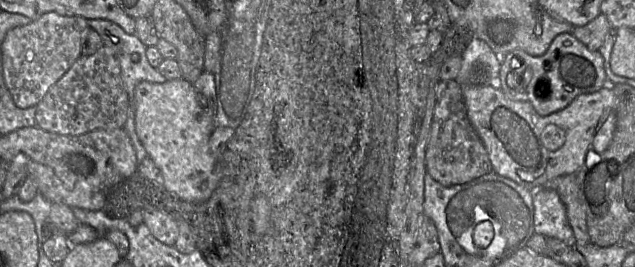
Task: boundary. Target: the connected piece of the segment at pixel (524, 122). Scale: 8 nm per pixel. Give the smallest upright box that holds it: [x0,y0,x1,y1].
[462,85,617,191]

